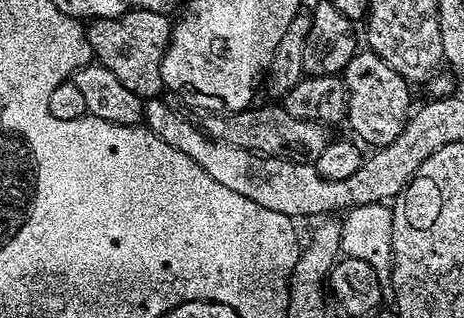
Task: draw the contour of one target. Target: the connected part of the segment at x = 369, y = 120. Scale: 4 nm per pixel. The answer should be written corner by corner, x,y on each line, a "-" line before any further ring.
367,48
361,49
346,64
342,81
344,93
348,95
346,126
357,134
355,137
365,147
368,145
368,148
379,148
398,140
398,136
410,117
410,109
408,110
410,84
408,81
398,72
394,72
394,68
386,64
386,60
382,60

